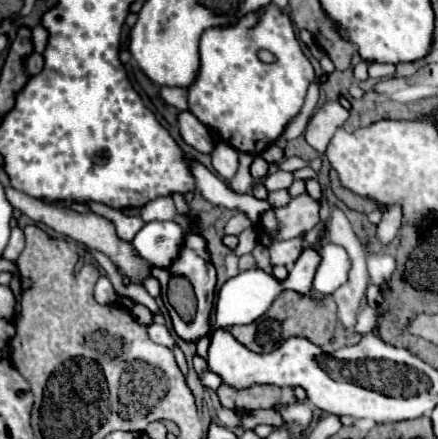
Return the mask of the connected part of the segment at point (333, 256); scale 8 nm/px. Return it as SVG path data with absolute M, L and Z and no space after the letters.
M334 243L320 245L316 251L320 253L320 263L314 273L312 287L322 295L332 295L346 283L346 277L350 273L350 257L346 249Z

